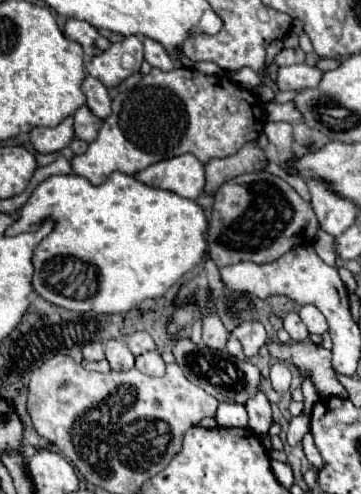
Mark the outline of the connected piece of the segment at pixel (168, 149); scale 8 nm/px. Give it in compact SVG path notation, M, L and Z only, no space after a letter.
M152 68L150 74L146 74L134 88L126 92L138 92L138 110L132 98L114 96L112 116L110 116L112 122L104 120L98 130L98 138L88 146L88 150L82 156L74 156L72 160L74 174L88 178L94 186L102 184L114 170L120 170L124 174L136 174L148 168L150 164L188 152L192 152L204 164L208 164L212 158L232 156L246 142L256 140L264 128L262 102L250 90L232 84L226 76L206 76L194 68L174 68L170 72Z

